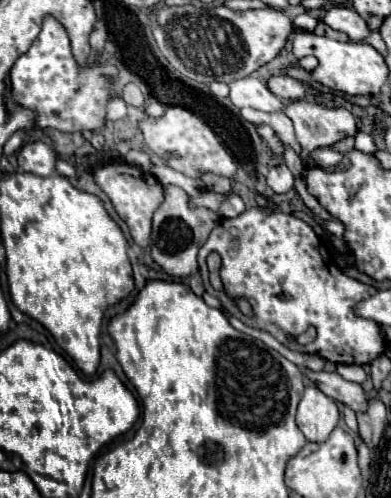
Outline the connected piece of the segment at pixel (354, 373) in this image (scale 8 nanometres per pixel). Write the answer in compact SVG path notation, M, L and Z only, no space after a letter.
M337 365L337 371L343 379L351 379L353 383L365 383L369 379L369 373L361 365Z

